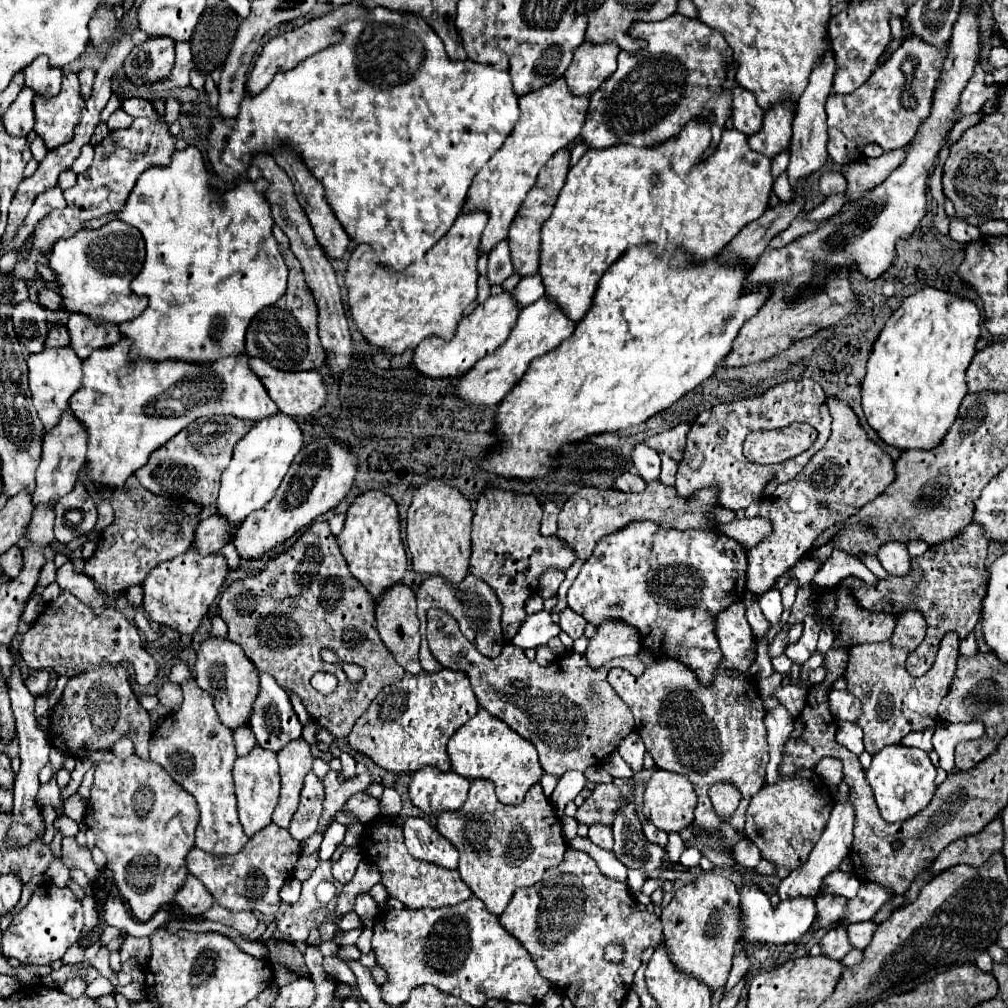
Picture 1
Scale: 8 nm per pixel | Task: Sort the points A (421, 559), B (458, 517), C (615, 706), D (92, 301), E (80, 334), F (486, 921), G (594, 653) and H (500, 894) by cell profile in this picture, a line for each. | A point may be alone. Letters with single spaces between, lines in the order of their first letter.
A B
C
D
E
F
G
H

